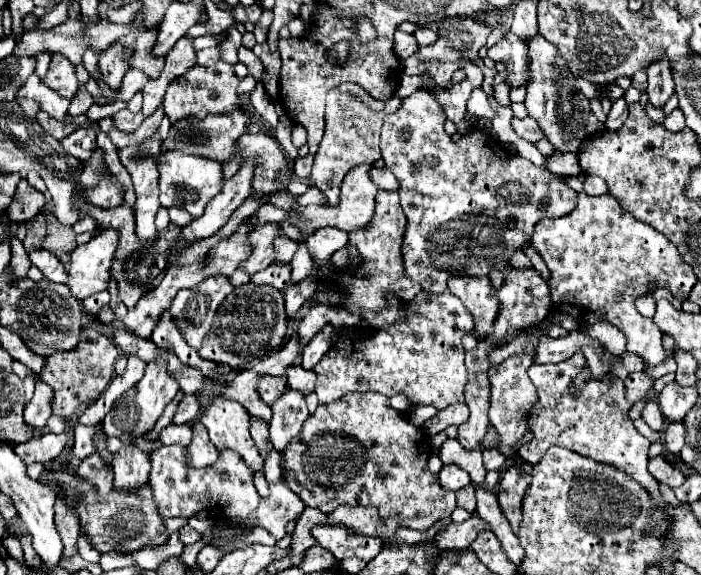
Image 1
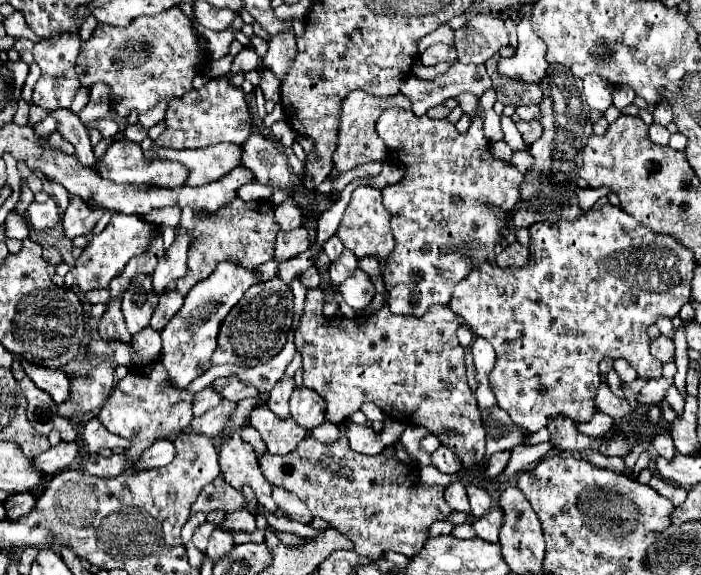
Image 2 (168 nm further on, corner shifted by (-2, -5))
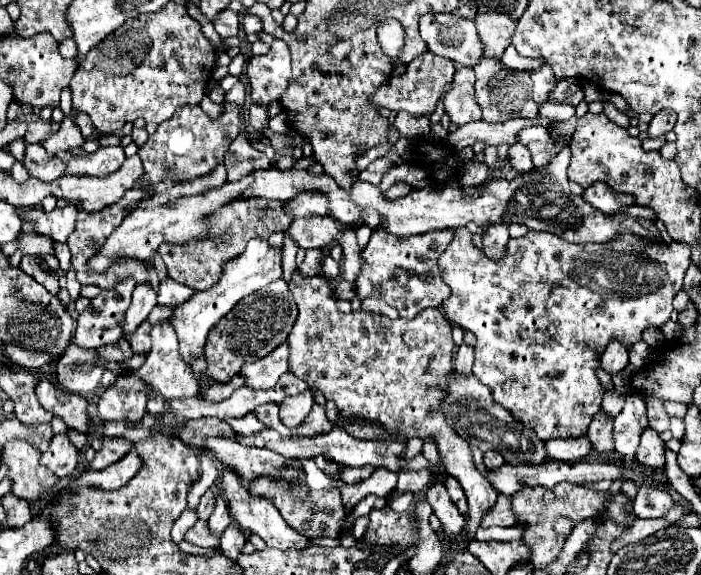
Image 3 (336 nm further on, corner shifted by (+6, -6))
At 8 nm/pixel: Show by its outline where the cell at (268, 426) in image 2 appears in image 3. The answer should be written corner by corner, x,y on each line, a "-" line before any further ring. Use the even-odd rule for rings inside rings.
250,412
242,418
234,418
234,420
226,420
238,434
244,434
244,436
250,436
250,434
256,434
260,430
264,430
266,426
262,422
258,422
258,418

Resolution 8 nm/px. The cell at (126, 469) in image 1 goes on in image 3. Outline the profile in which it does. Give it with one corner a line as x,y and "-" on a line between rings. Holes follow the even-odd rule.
168,322
158,324
152,328
150,338
152,338
152,350
148,352
142,368
128,372
128,374
118,374
116,382
100,392
100,400
98,400
100,418
114,420
114,422
122,420
122,422
130,422
130,424
140,422
148,414
150,392
158,392
166,400
198,396
198,382
194,380
190,366
180,360
178,340
176,340
174,328

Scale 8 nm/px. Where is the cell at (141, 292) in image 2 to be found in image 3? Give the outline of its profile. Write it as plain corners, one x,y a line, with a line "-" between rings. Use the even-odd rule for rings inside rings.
144,320
132,334
128,334
128,342
134,352
146,354
150,350
150,328
152,328
152,324
148,320

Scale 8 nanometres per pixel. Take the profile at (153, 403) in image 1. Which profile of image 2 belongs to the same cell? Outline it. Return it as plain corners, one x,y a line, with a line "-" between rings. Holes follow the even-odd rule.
222,261
206,279
190,289
190,293
184,297
182,309
162,329
162,365
170,373
170,379
176,387
188,387
190,381
210,369
210,357
216,349
216,335
222,321
242,299
246,289
256,283
260,283
256,269
246,269
240,263

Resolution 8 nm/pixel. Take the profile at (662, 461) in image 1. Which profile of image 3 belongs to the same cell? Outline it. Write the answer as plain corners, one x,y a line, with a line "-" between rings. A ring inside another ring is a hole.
642,484
634,500
634,514
638,518
660,518
666,516
674,506
674,496
656,484

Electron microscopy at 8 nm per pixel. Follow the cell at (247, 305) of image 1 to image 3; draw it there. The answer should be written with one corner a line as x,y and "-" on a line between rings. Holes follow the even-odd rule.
280,278
270,282
266,288
246,296
238,302
208,334
206,344
206,364
208,376
214,380
230,380
246,362
256,362
268,356
274,348
286,342
290,328
294,324
294,316
298,310
294,308
294,298
290,296
288,284

